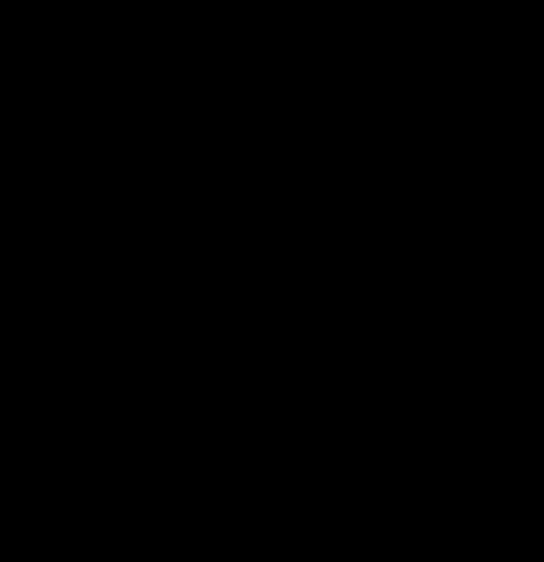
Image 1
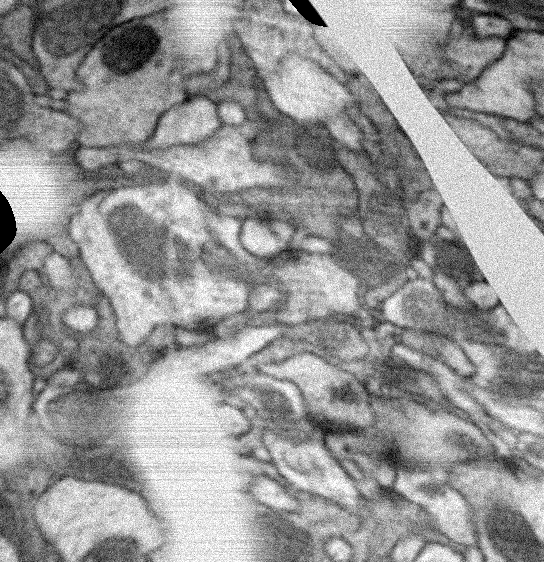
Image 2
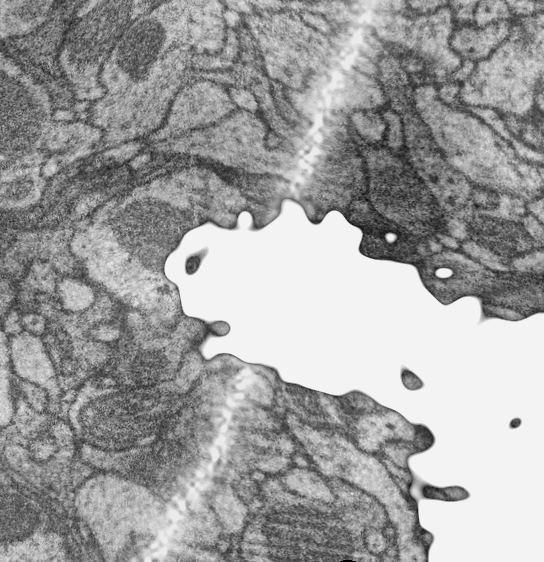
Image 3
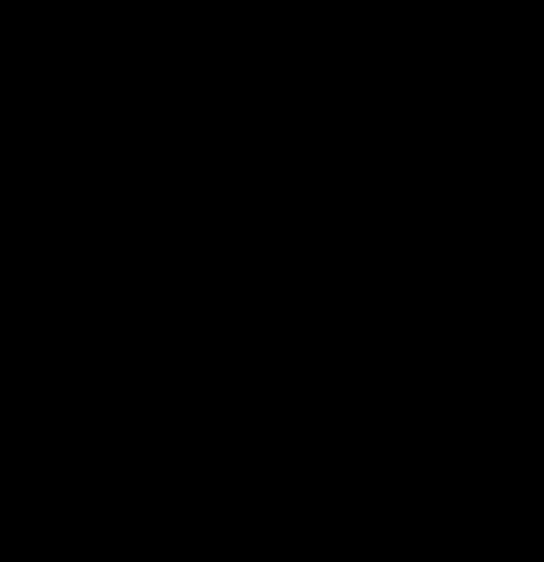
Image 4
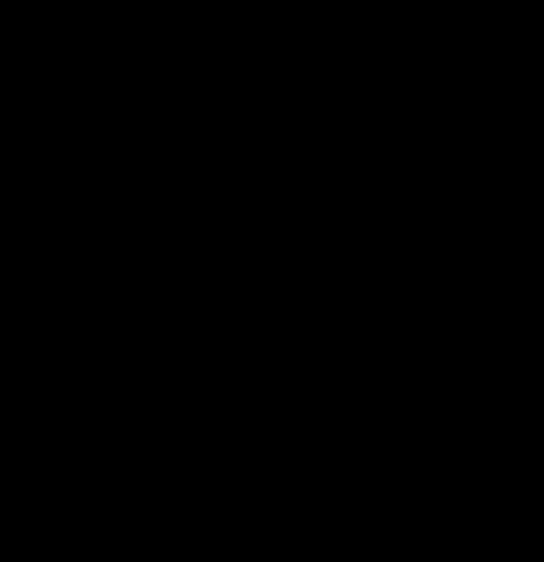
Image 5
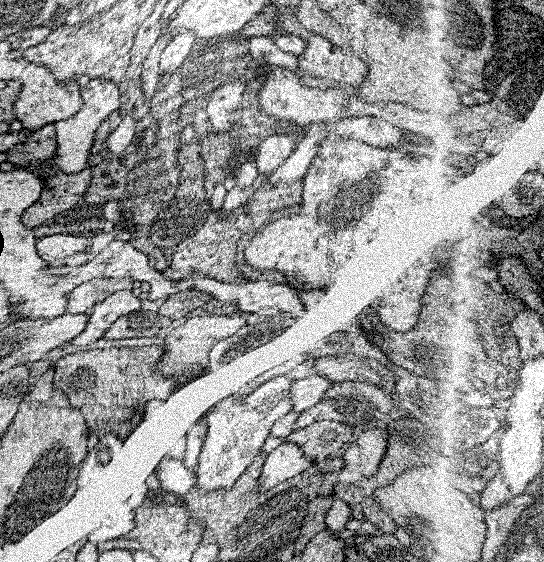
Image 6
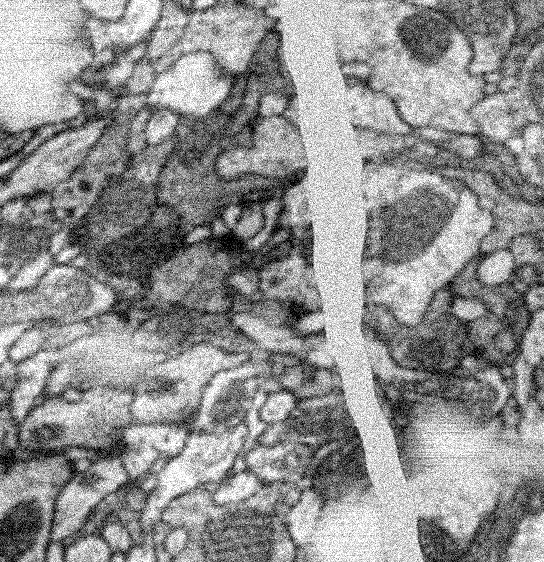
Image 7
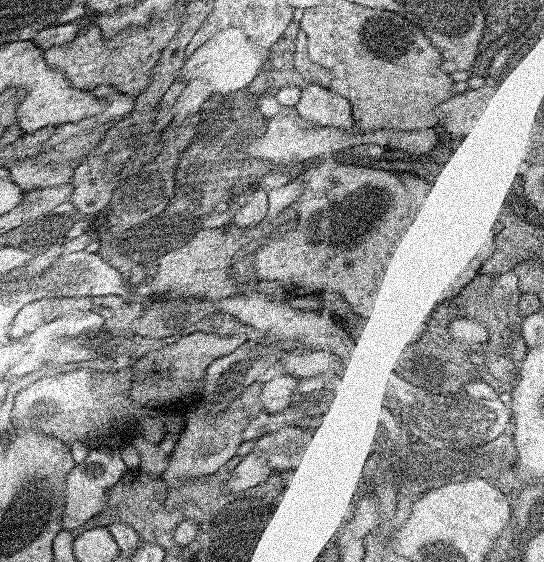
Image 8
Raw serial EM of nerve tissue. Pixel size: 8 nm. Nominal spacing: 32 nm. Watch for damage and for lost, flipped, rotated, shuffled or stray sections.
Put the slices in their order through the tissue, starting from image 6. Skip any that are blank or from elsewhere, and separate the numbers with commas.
6, 8, 2, 7, 3

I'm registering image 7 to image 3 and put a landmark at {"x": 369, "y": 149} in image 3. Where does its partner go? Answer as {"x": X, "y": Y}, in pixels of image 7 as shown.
{"x": 157, "y": 156}

